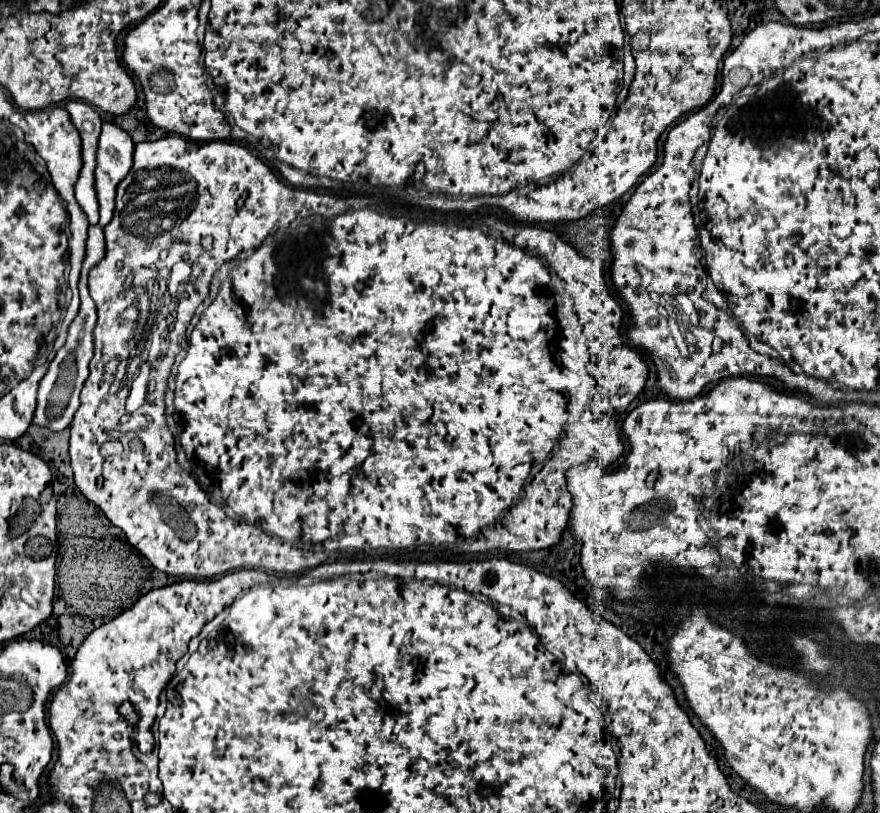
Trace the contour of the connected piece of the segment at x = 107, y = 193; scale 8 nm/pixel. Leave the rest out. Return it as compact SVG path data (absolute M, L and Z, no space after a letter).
M103 122L97 148L97 166L95 166L95 190L99 198L101 220L105 226L113 216L115 208L115 188L125 178L133 162L133 140L131 136L113 122Z

